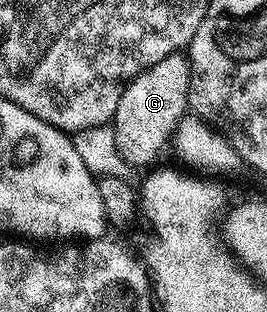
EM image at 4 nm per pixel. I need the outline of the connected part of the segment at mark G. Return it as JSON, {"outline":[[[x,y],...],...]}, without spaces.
{"outline":[[[179,52],[173,54],[172,56],[164,56],[164,60],[156,60],[156,64],[152,64],[146,70],[141,70],[141,72],[134,78],[130,80],[130,83],[124,88],[124,92],[120,96],[120,104],[116,104],[116,112],[114,113],[112,119],[112,129],[115,134],[115,144],[116,148],[119,150],[119,155],[126,161],[130,168],[136,168],[136,166],[146,166],[149,167],[154,157],[161,152],[162,149],[167,149],[168,141],[171,139],[175,128],[178,127],[179,120],[187,113],[188,103],[186,100],[186,93],[190,87],[190,66],[188,63],[188,58],[185,53]]]}

